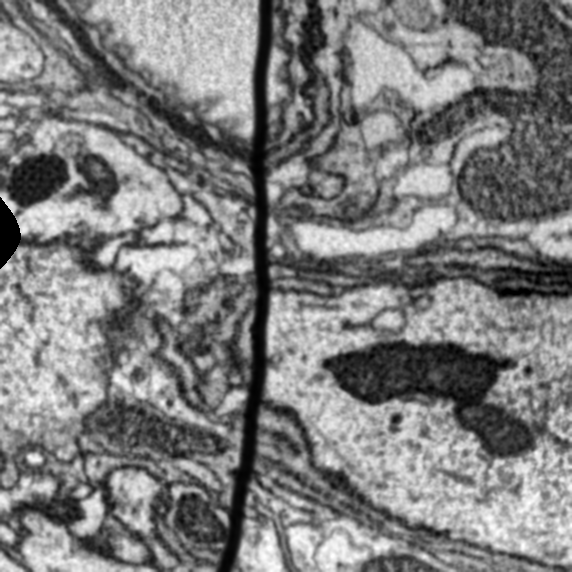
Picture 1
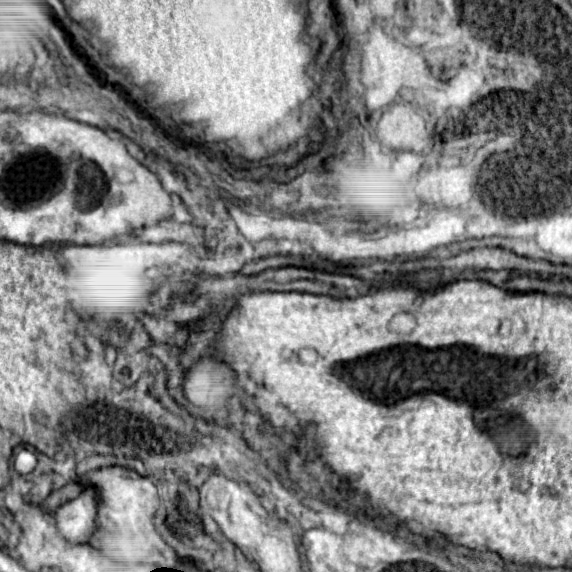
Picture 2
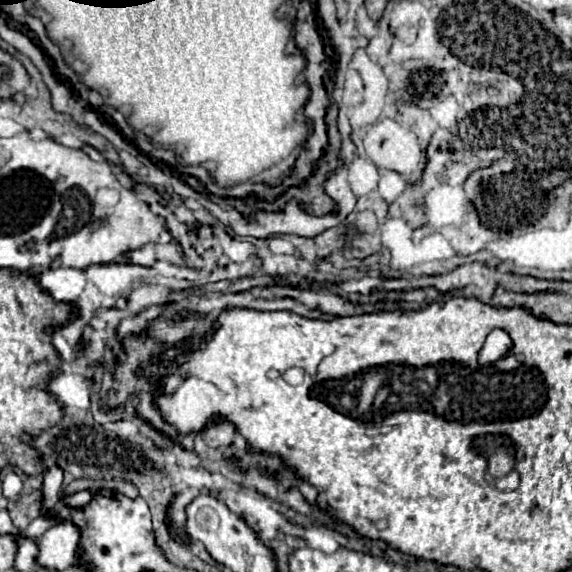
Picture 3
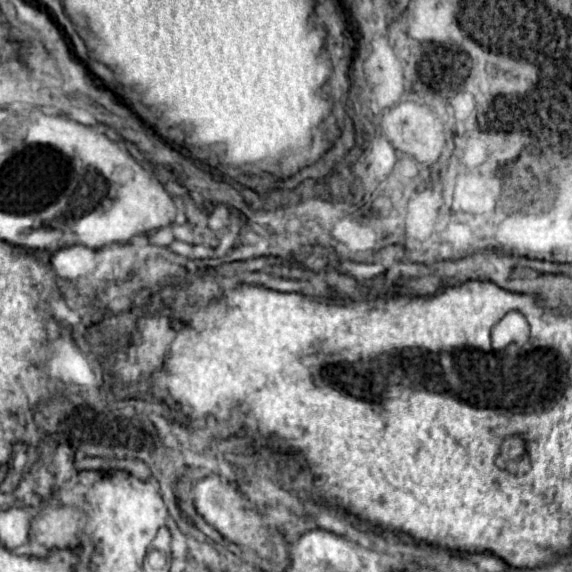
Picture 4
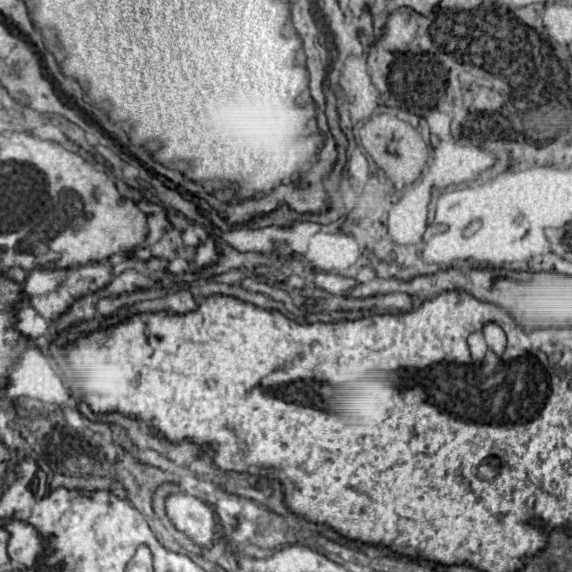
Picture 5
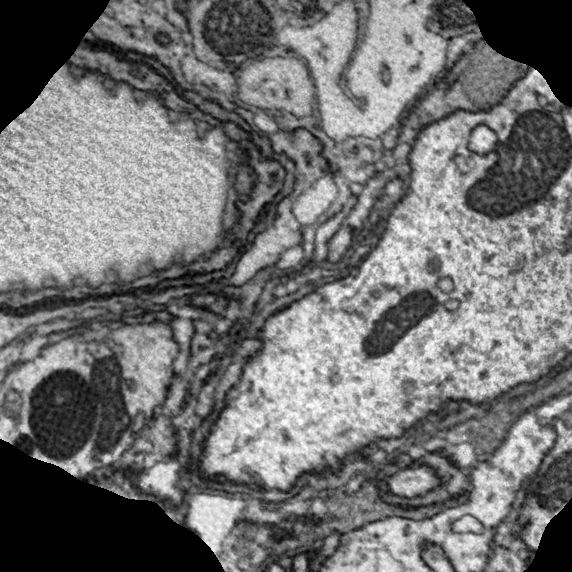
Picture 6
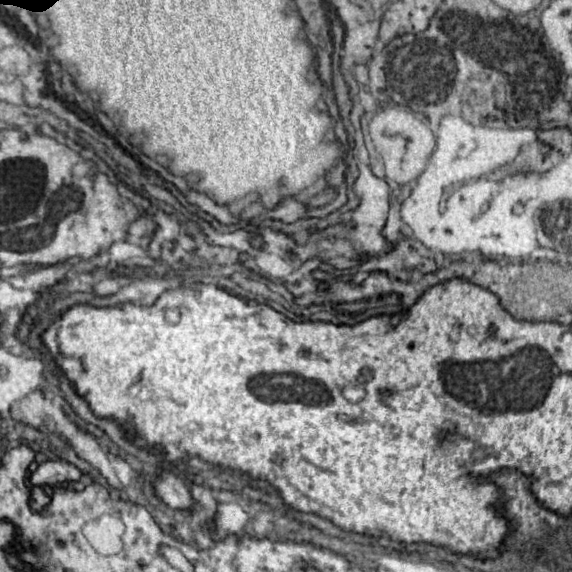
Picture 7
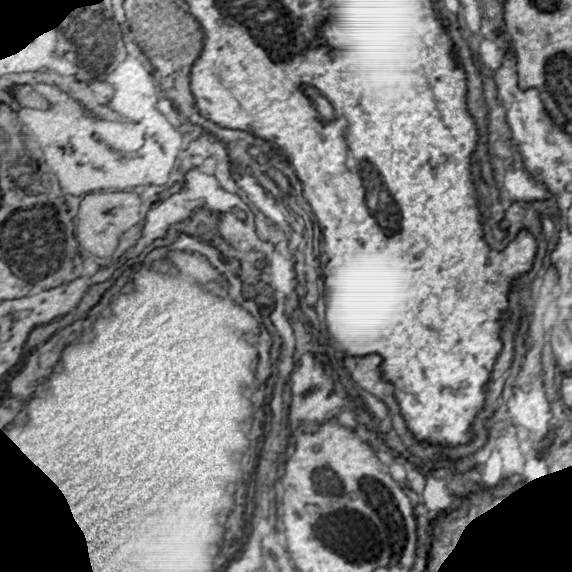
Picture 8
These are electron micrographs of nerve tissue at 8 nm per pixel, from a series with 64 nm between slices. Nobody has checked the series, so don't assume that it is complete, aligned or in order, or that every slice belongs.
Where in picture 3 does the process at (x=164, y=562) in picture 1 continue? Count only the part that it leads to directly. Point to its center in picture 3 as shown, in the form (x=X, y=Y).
(x=117, y=536)

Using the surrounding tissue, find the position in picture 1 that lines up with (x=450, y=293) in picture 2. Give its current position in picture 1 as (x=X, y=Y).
(x=438, y=291)

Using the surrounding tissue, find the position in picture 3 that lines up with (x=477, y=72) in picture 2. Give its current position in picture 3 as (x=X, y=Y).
(x=460, y=89)

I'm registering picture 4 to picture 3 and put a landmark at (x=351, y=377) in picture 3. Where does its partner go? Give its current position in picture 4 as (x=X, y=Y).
(x=364, y=359)

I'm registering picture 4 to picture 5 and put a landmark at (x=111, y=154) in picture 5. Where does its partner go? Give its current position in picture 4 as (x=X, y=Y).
(x=137, y=137)

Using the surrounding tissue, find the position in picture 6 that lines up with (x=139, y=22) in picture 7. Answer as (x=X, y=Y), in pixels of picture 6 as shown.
(x=20, y=205)

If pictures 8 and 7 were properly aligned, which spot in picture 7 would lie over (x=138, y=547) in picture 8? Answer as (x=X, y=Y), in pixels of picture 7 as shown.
(x=108, y=6)

